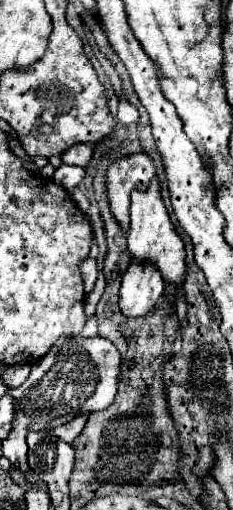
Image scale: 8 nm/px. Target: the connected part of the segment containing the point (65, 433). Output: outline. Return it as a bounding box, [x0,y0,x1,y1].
[50,414,86,442]

